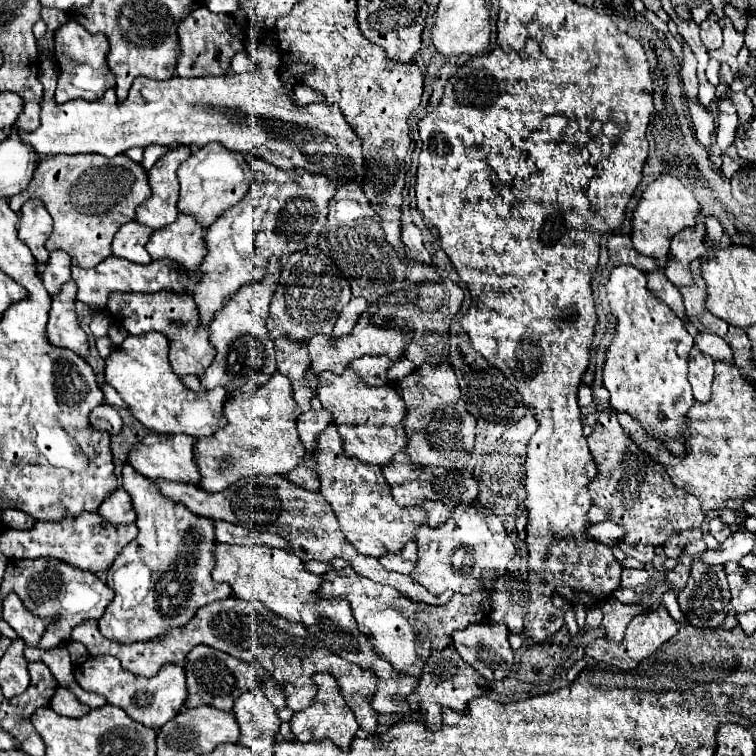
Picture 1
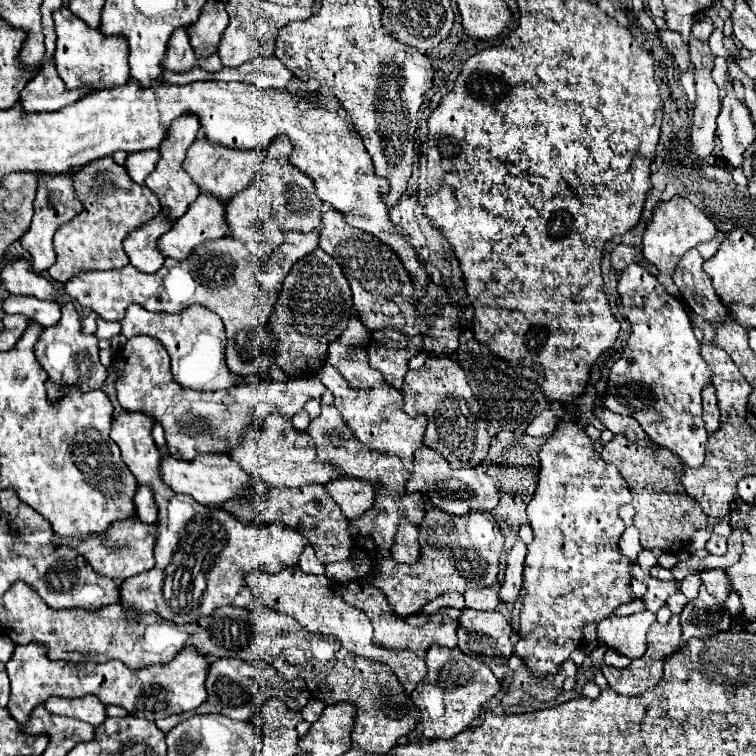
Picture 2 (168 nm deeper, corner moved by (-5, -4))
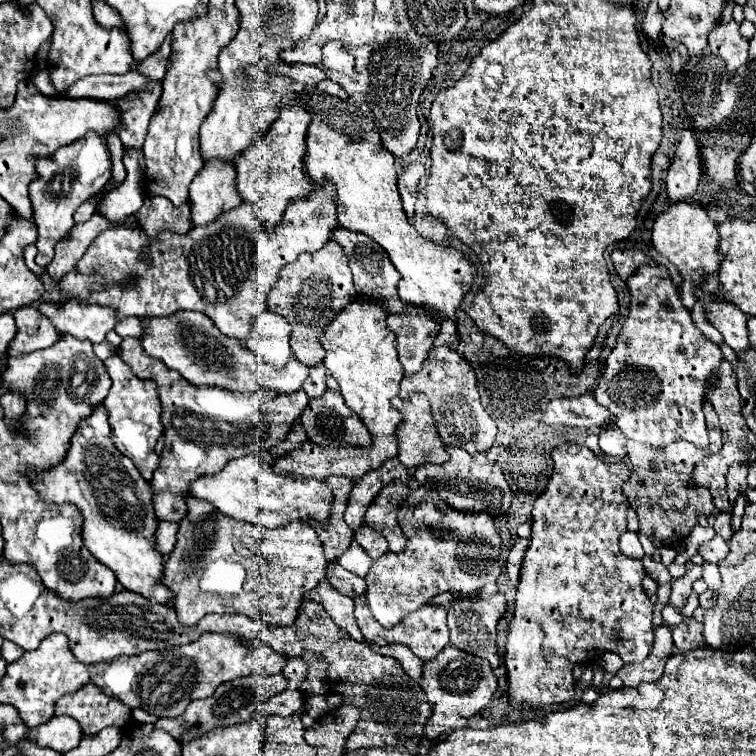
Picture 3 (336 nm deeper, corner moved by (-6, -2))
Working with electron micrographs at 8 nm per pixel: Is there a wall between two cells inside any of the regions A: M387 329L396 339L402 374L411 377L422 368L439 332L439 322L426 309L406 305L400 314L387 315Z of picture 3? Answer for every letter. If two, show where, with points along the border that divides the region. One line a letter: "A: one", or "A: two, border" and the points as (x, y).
A: one

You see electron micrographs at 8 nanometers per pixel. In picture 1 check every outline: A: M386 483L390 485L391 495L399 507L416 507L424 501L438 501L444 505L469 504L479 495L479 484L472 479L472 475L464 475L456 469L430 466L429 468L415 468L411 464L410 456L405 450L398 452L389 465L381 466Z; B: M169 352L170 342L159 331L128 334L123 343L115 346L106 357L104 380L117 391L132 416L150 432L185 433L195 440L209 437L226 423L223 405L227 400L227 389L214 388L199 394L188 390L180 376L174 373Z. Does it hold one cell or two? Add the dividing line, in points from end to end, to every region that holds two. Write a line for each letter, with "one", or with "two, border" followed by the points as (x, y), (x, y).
A: one
B: one

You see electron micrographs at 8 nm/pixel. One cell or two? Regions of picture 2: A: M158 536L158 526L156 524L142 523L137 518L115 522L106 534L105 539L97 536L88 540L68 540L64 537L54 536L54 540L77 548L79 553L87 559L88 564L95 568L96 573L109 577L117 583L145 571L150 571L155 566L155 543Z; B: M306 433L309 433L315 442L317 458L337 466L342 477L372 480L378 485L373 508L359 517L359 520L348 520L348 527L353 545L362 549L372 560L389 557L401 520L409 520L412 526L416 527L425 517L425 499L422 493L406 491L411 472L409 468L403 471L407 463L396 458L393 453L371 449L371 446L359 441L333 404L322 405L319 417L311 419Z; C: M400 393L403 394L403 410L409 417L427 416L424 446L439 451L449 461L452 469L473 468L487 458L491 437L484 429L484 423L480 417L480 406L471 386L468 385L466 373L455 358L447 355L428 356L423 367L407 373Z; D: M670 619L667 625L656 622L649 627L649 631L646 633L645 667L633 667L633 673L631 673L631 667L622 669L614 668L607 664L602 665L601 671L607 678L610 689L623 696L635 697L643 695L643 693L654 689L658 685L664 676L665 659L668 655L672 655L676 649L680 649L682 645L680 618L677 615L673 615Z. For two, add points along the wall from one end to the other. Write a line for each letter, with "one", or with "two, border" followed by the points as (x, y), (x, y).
A: one
B: one
C: one
D: one

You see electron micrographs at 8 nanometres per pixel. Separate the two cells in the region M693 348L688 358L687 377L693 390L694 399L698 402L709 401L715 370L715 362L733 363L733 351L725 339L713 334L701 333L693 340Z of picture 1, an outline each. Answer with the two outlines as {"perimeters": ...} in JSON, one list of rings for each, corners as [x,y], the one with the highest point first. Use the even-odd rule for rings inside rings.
{"perimeters":[[[[701,333],[695,337],[693,344],[702,352],[710,354],[715,362],[733,363],[733,351],[725,339],[713,334]]],[[[693,346],[688,358],[687,377],[696,401],[709,401],[714,370],[715,359]]]]}

